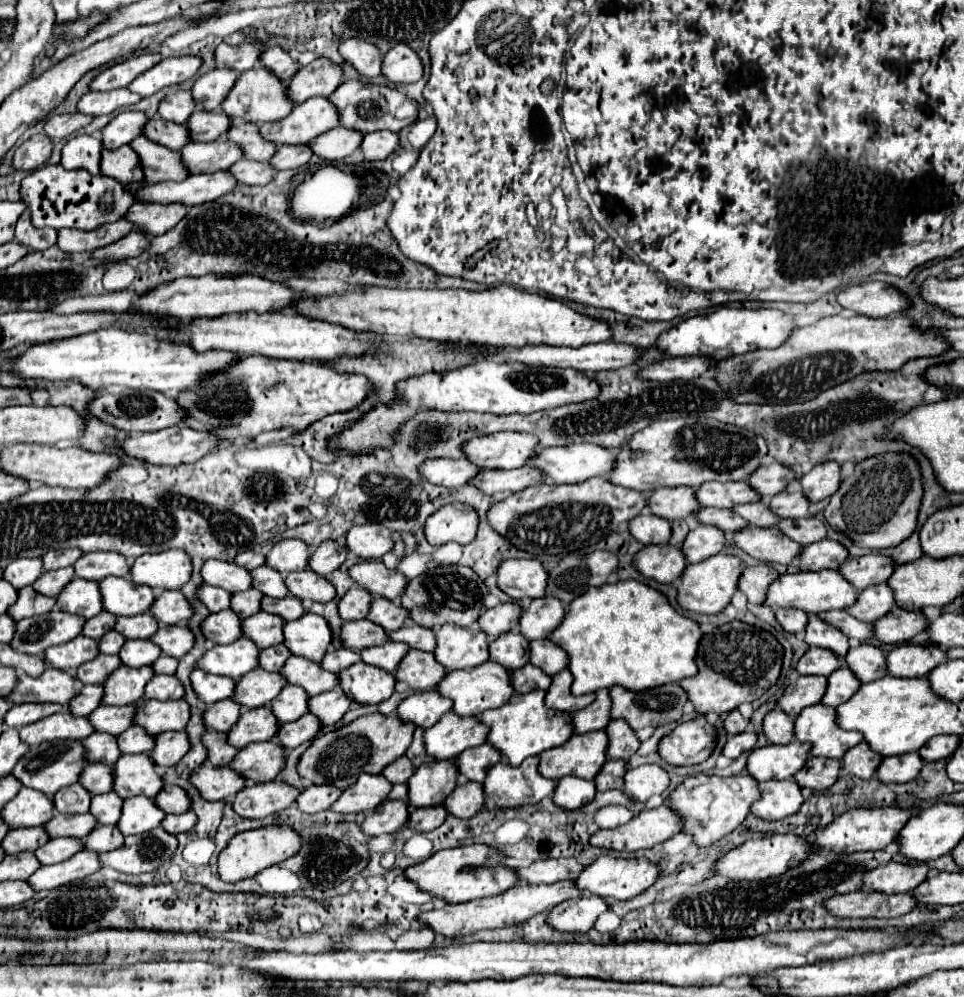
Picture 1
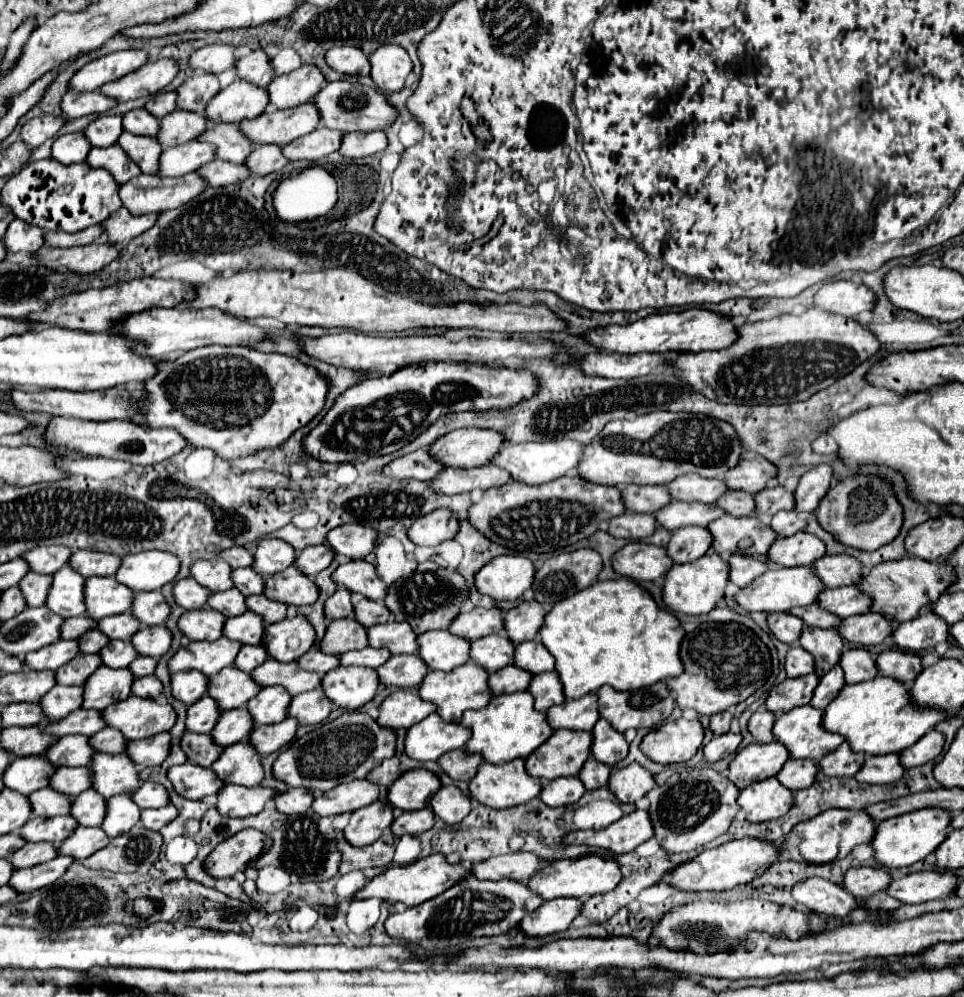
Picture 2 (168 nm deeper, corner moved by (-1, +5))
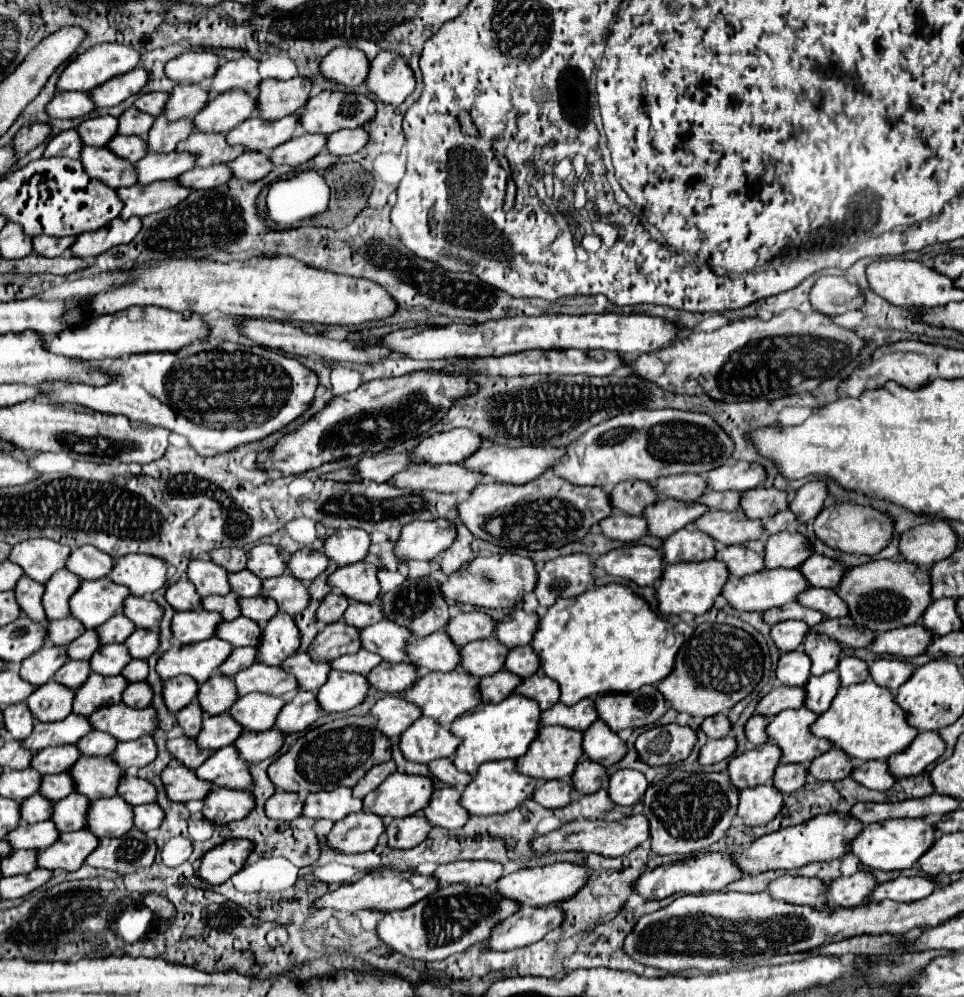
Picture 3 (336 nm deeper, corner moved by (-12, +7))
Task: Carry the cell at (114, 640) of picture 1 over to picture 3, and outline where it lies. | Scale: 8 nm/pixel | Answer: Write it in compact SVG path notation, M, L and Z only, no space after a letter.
M88 629L68 645L68 657L70 659L88 659L90 655L94 655L94 651L100 649L100 645L102 643L100 643L98 633L94 629Z

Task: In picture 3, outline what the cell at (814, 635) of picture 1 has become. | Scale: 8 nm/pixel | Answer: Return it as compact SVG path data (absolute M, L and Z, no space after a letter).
M808 633L804 639L804 651L812 659L812 675L824 675L838 667L842 645L834 643L824 633Z

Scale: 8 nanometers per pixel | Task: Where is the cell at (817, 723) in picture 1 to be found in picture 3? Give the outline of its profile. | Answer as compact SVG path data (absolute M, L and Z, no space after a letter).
M802 707L796 711L782 711L768 725L770 739L782 749L782 763L810 763L834 745L828 739L812 735L810 725L818 713Z

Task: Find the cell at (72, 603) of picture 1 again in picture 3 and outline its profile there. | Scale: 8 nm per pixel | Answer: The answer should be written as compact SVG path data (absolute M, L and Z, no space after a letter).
M60 569L56 571L56 575L52 575L52 579L48 579L48 583L44 585L44 609L46 609L46 617L48 619L64 619L70 615L70 597L78 591L78 587L82 585L82 579L76 577L72 571L68 569Z

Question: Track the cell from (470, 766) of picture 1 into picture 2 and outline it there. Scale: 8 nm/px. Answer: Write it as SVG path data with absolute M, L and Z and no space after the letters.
M449 751L443 757L439 757L439 767L443 773L447 773L455 781L469 781L481 763L481 755L469 755L465 751Z

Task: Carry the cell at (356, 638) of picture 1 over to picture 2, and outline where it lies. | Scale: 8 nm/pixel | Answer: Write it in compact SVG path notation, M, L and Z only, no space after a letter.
M335 619L327 625L319 649L327 655L341 655L367 647L367 631L355 619Z

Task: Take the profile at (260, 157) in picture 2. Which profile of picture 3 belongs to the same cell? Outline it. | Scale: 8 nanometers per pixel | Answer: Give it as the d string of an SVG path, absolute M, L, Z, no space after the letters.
M244 151L244 155L240 155L238 159L234 159L228 165L232 167L234 177L248 179L248 181L258 181L258 179L266 177L274 169L270 157L260 153L260 151L258 153L256 151Z

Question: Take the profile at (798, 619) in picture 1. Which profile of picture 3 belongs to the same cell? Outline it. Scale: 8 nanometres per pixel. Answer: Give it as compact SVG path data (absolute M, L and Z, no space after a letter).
M780 621L772 627L770 635L774 639L774 643L784 651L792 651L792 649L798 649L808 633L808 625L804 621Z

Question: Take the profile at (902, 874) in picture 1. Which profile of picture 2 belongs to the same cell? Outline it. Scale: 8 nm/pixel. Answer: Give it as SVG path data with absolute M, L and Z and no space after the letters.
M853 867L845 873L843 889L851 893L857 901L863 901L871 897L873 893L879 893L887 889L889 885L889 873L879 867Z

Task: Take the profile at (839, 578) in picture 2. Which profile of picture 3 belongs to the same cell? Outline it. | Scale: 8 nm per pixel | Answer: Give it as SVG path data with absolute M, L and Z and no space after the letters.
M810 555L800 565L800 571L802 571L802 575L806 575L810 587L834 589L842 581L846 567L844 567L844 563L838 563L830 557L824 557L824 555Z

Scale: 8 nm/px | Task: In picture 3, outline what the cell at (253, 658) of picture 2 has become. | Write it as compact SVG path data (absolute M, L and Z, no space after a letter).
M238 647L232 651L232 655L224 661L224 665L220 667L220 671L228 677L234 677L238 671L248 669L250 665L256 663L258 657L258 649L256 647Z

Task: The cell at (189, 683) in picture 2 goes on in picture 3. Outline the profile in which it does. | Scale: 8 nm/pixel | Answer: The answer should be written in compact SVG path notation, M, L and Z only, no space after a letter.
M178 675L164 683L164 701L172 711L184 709L196 699L198 683L190 675Z

